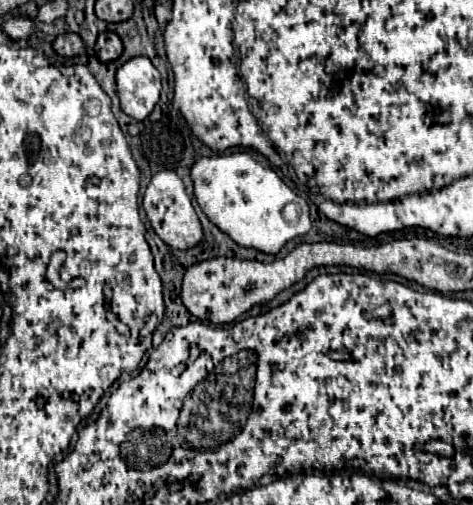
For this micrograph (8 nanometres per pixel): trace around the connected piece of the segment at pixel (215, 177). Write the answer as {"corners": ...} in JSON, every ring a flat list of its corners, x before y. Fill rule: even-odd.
{"corners":[[248,152,200,158,192,166,192,182,194,196,208,220,240,246,276,254,288,240,310,230,308,204,296,196,272,168,264,168],[288,202,296,202,300,206,300,216,294,224,286,222,282,216,282,208]]}

